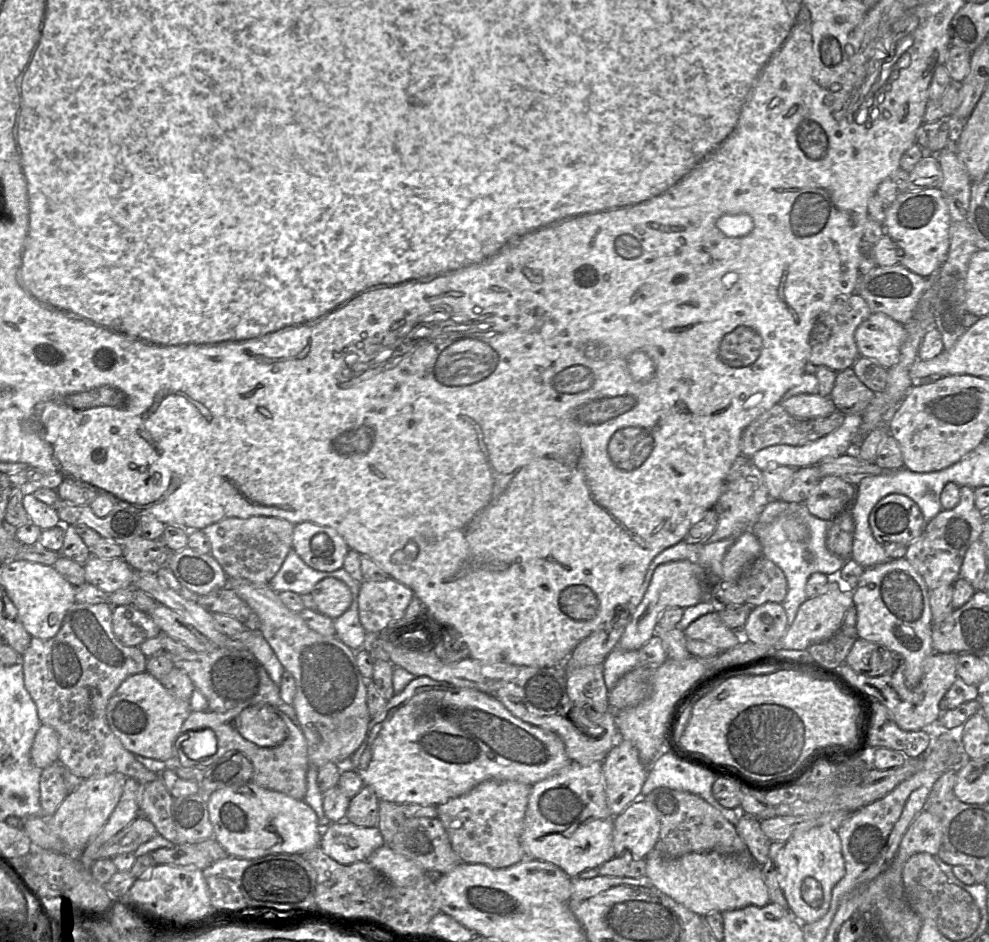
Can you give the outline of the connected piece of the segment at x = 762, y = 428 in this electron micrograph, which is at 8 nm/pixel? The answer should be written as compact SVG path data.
M777 403L746 427L741 435L740 451L743 455L751 457L757 451L772 445L798 446L813 442L839 428L844 421L844 416L836 409L832 414L825 417L798 419L790 415L780 403Z

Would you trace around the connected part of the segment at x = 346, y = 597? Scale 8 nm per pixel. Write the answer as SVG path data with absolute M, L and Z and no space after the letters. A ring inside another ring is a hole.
M334 577L320 580L310 594L315 601L317 611L332 619L342 615L352 603L350 588Z

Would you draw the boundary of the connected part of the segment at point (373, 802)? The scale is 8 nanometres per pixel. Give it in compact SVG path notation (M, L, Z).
M364 786L350 800L346 821L359 827L376 827L378 825L379 798L375 791Z

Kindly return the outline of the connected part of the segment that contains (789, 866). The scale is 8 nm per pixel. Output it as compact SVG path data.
M814 827L794 834L778 853L778 882L789 904L789 911L801 923L821 919L829 910L832 890L845 875L845 861L837 830Z

